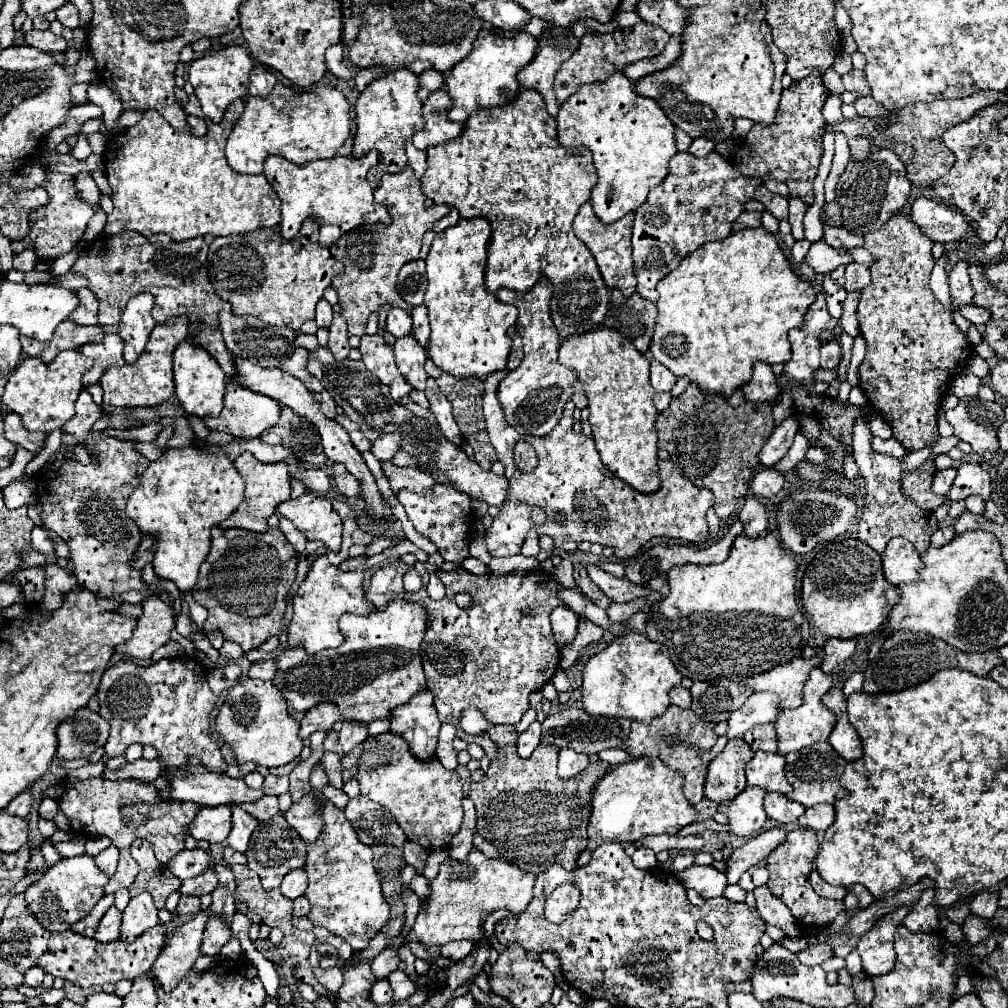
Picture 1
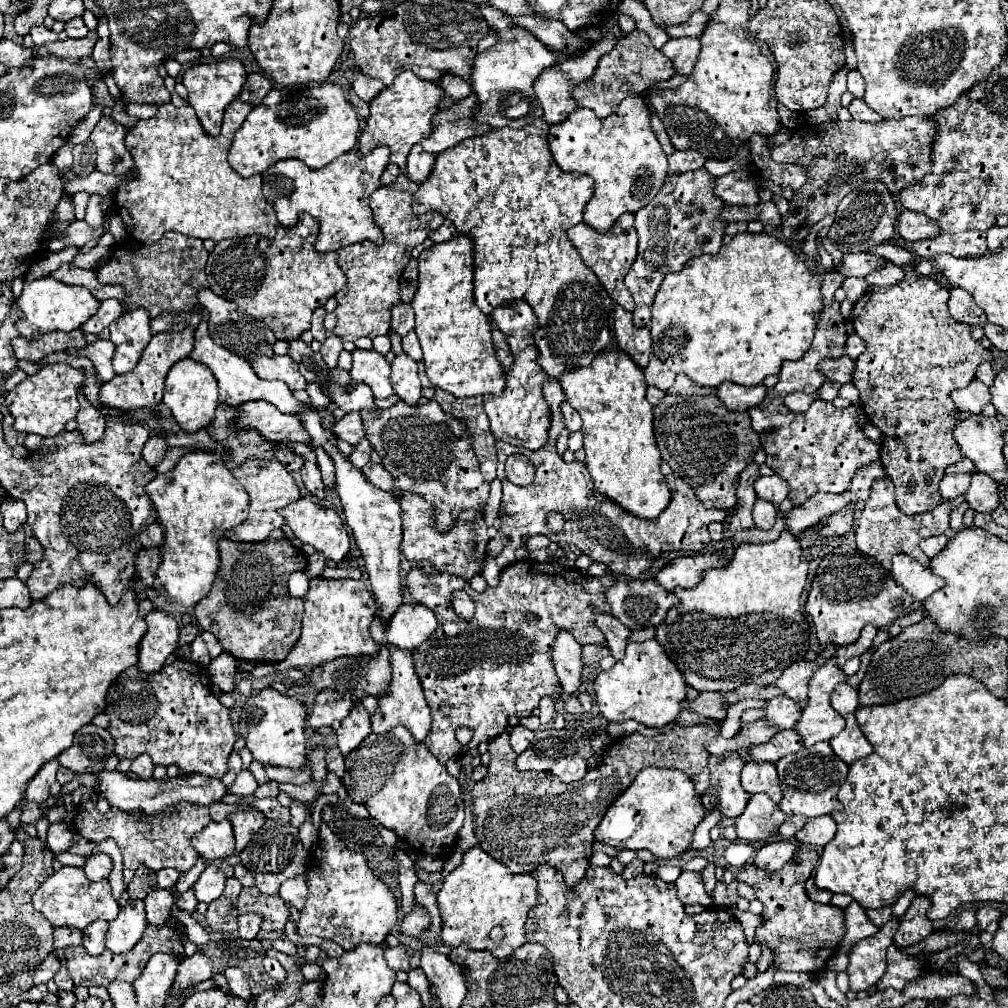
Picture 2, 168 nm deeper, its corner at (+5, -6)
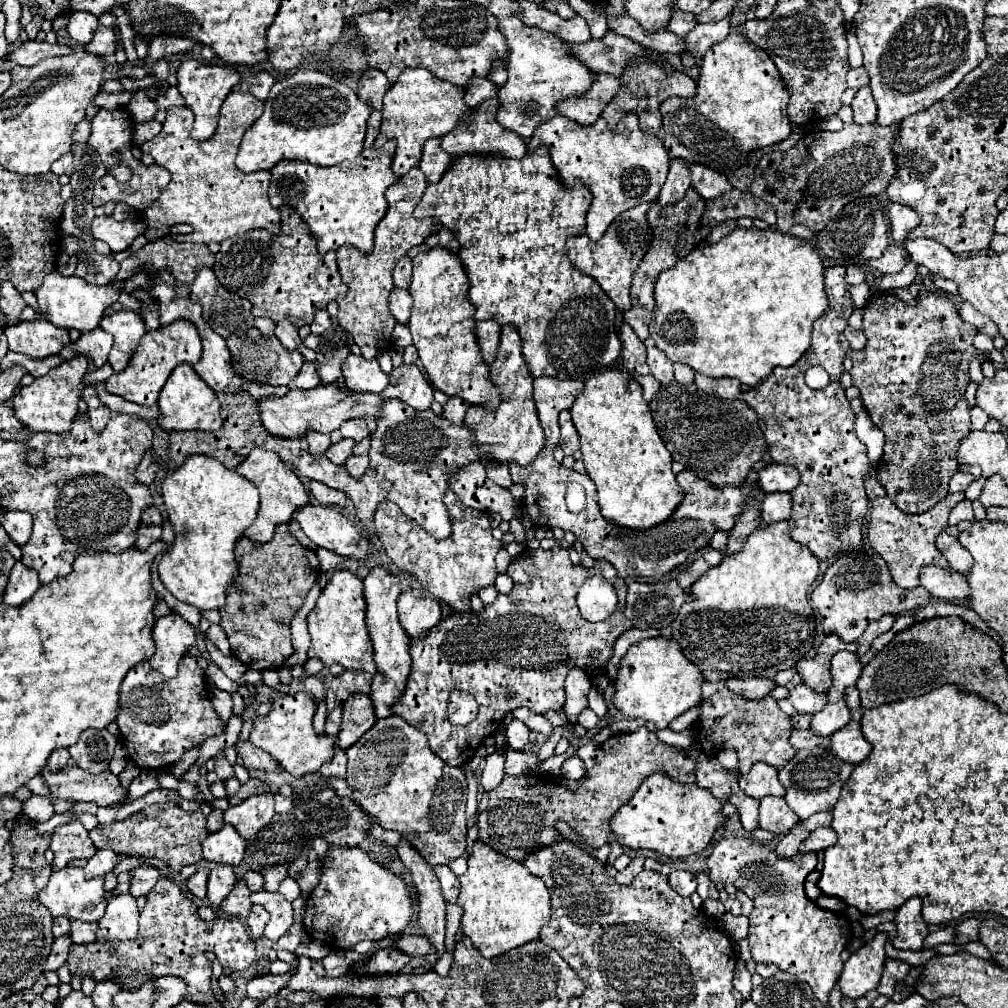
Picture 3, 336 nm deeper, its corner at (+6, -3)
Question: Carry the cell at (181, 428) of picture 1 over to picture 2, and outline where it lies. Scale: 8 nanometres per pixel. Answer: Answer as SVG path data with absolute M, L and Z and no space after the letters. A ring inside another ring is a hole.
M160 435L150 437L150 439L146 441L146 445L144 445L144 451L142 451L144 461L146 461L150 467L156 467L156 465L164 459L166 447L168 447L168 445L166 445L166 439L164 439L164 437L160 437Z

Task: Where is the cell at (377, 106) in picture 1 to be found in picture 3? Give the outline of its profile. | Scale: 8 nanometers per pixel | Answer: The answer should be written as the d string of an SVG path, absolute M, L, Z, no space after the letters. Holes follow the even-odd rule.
M405 68L399 80L387 90L383 98L383 122L379 136L375 138L377 148L381 148L387 140L397 140L393 174L407 174L413 166L419 164L421 148L425 140L449 134L461 118L469 118L469 108L463 102L463 88L451 82L443 82L435 78L425 68Z

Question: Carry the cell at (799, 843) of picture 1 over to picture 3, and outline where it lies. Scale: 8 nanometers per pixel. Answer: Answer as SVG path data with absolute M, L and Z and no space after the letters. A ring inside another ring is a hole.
M731 836L721 840L715 850L709 856L709 876L715 884L719 882L731 882L735 888L743 890L751 900L753 900L753 912L749 914L749 946L751 946L751 956L755 962L763 964L777 964L781 970L797 976L799 980L807 982L817 996L821 1004L827 1004L829 992L839 978L843 970L843 962L839 954L849 942L849 922L845 916L835 914L831 910L819 908L815 902L811 902L803 890L803 882L809 872L813 872L817 866L817 854L815 852L805 852L805 854L795 854L791 858L773 858L773 852L769 848L749 842L743 836Z

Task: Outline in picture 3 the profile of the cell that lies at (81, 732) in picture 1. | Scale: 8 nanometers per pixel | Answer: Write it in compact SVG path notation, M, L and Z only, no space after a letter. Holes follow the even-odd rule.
M89 728L67 750L71 752L71 758L79 768L91 774L99 774L109 768L109 760L113 758L115 746L117 746L117 736L113 736L109 730Z

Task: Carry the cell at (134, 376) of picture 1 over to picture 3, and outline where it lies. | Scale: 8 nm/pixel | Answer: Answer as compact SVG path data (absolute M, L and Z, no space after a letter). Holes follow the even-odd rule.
M177 320L169 326L161 326L159 330L147 332L141 338L141 344L137 352L133 354L133 360L129 362L127 370L121 374L113 374L107 380L107 392L123 396L125 400L141 404L141 406L155 406L159 392L163 384L167 382L171 370L181 362L195 364L197 358L201 358L201 338L197 334L197 328L191 322Z

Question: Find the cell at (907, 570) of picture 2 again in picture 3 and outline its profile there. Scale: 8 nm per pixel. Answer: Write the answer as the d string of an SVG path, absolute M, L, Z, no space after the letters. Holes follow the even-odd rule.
M925 566L925 570L921 570L919 586L939 600L965 600L969 596L969 586L965 578L949 568Z

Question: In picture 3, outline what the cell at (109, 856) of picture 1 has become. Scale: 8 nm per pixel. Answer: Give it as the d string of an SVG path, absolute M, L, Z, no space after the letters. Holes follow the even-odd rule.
M97 850L97 854L91 856L87 866L85 866L85 878L95 878L95 876L109 874L115 868L117 860L119 858L113 850Z

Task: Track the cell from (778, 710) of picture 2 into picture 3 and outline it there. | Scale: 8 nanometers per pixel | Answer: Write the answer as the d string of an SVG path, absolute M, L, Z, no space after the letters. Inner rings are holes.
M797 686L789 692L787 700L793 704L793 708L799 712L799 714L815 714L817 710L821 710L827 702L827 696L825 694L817 694L813 692L811 688L807 686Z

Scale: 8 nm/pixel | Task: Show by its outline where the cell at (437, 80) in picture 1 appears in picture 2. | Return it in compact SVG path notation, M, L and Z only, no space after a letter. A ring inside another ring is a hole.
M444 75L442 77L442 89L446 93L444 101L442 101L442 109L448 105L454 105L456 101L462 101L464 97L468 97L472 93L472 87L466 79L458 77L458 75Z

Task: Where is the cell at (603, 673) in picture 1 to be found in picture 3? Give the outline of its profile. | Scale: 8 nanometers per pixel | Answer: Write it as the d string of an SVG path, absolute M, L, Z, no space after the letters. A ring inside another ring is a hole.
M645 638L633 644L625 658L621 658L617 678L613 680L615 692L611 700L625 716L643 718L645 722L655 724L655 728L667 728L673 718L701 702L701 682L701 672L683 656L677 642L665 638Z

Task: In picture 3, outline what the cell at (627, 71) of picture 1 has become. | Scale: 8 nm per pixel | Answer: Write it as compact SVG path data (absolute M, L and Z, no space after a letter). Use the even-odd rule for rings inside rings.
M723 18L719 22L711 22L711 24L697 24L685 38L683 38L683 54L689 54L693 58L701 58L709 46L713 46L715 42L721 42L723 38L727 38L729 34L729 18Z

